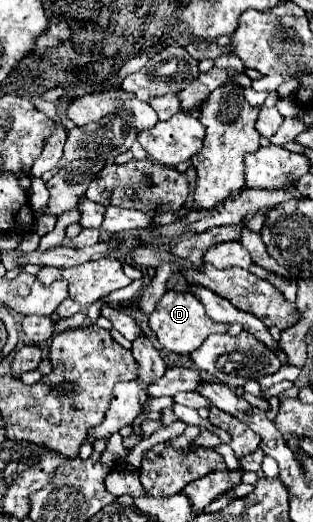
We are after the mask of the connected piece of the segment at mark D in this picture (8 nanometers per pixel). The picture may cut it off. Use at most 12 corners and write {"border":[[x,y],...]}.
{"border":[[166,291],[150,329],[172,353],[192,353],[222,325],[182,291]]}

